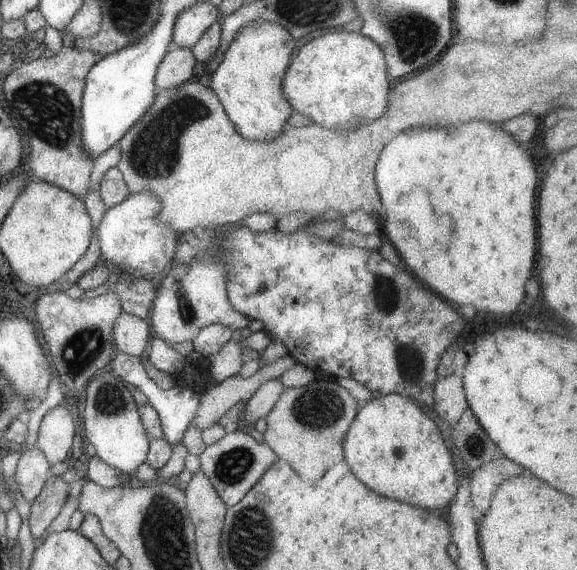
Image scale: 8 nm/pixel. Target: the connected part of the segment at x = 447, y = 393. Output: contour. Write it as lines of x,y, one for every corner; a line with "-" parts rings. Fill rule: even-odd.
454,371
444,378
437,376
432,388
432,398
434,398
432,409
437,416
447,420
451,426
456,424
462,412
468,408
459,371

